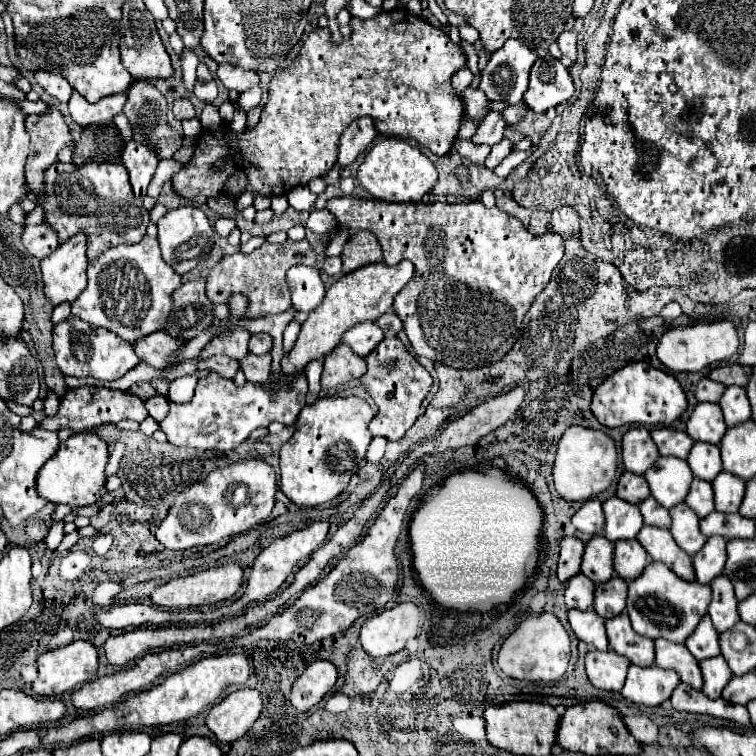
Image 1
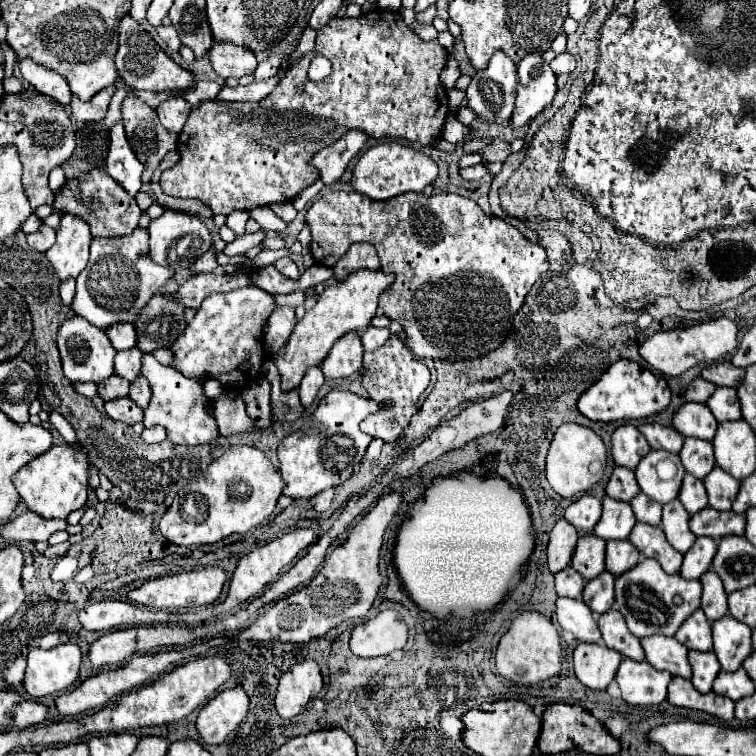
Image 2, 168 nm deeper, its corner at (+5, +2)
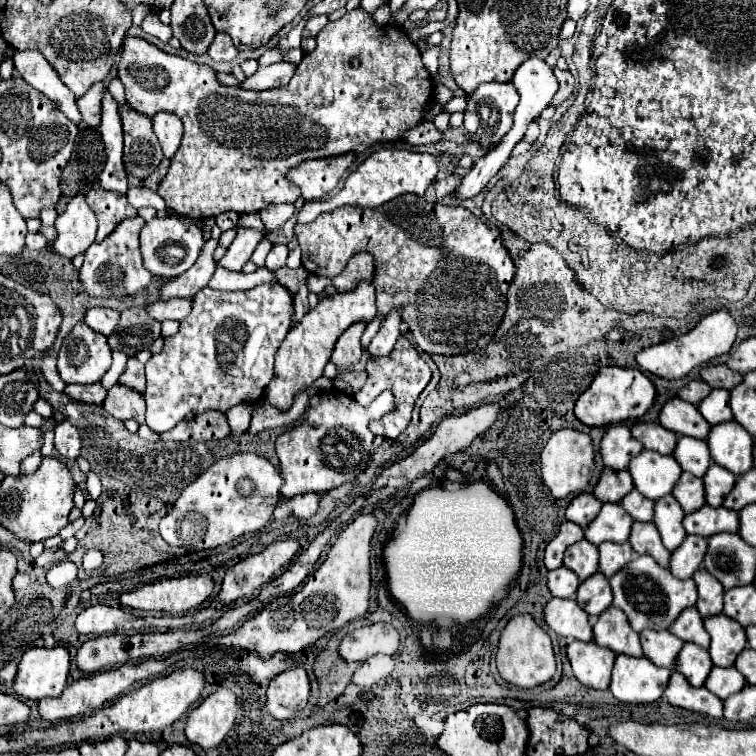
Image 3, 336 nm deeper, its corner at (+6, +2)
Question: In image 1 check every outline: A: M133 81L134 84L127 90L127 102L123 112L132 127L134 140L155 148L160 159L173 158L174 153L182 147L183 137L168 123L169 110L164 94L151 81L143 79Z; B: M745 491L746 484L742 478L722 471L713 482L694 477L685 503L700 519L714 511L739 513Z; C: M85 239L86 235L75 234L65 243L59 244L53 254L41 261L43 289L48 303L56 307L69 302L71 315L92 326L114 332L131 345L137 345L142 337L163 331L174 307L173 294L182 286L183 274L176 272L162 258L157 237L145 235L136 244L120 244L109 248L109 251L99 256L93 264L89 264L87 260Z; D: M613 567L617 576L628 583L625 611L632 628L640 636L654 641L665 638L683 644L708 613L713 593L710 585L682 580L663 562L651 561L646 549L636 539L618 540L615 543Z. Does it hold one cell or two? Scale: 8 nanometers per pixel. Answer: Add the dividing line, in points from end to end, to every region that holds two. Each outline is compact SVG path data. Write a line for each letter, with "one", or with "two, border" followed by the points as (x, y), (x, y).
A: one
B: two, border (711, 482), (713, 496), (715, 510)
C: two, border (89, 264), (86, 267), (85, 288), (71, 305)
D: two, border (649, 559), (637, 578), (632, 579), (628, 583)

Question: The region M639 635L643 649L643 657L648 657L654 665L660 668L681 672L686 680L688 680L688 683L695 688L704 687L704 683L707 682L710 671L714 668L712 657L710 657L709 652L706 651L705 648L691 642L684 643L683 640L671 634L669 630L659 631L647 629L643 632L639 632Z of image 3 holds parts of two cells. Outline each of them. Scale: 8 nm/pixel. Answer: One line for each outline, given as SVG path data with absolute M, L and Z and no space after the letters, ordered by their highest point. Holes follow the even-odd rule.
M647 629L639 632L643 657L648 657L654 665L676 671L676 659L684 646L683 640L676 638L669 630Z
M691 642L684 644L676 659L676 671L681 672L695 688L704 687L712 668L714 665L709 652Z

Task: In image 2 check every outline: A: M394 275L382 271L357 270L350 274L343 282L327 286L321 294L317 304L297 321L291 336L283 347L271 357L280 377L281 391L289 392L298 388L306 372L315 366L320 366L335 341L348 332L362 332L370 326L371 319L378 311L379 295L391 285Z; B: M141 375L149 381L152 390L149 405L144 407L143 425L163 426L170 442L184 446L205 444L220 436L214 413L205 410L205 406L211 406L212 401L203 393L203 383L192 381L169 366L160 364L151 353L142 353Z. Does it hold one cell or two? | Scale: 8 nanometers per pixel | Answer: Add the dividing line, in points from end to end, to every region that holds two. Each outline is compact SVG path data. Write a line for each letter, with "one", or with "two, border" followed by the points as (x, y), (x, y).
A: one
B: one

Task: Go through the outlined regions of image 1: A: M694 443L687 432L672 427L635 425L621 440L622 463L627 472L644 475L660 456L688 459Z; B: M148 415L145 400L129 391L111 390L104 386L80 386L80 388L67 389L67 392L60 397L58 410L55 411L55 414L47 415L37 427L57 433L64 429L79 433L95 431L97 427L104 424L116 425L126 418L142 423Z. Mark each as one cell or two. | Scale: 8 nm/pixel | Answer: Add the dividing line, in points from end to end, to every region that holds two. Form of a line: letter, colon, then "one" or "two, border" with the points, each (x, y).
A: two, border (651, 428), (651, 439), (660, 455)
B: one

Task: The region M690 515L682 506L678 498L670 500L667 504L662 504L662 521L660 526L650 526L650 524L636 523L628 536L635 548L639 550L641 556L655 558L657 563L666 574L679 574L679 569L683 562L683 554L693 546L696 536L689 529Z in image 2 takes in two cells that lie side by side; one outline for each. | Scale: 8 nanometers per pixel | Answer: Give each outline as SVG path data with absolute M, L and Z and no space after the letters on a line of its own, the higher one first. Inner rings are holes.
M678 498L662 504L662 521L660 527L665 532L667 541L680 554L685 554L693 543L696 536L689 529L690 515L682 506Z
M636 523L628 540L635 545L641 556L655 558L666 574L679 574L683 554L669 544L665 532L660 526Z

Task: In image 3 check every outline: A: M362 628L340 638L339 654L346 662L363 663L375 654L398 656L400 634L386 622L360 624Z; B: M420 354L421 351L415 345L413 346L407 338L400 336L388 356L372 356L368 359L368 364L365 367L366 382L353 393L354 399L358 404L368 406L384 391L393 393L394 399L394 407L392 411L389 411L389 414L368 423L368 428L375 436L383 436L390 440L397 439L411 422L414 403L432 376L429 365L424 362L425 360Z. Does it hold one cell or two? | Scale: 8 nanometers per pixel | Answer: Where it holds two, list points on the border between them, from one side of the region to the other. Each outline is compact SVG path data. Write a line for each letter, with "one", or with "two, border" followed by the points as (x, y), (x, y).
A: one
B: one

